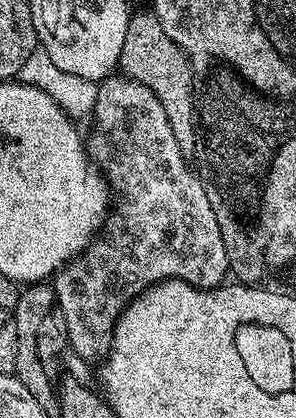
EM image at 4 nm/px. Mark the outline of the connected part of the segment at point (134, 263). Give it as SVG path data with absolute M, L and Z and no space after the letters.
M109 76L99 83L96 88L96 103L90 115L92 131L86 134L86 149L93 166L103 174L108 182L109 191L114 195L114 209L111 211L110 220L105 221L99 234L93 238L91 244L84 249L81 254L64 263L54 275L54 285L56 288L56 305L66 316L66 332L68 333L68 344L71 353L77 354L84 362L96 362L107 358L108 349L112 346L112 333L116 327L116 322L120 319L121 312L127 308L128 304L137 298L144 290L149 290L151 286L157 286L168 278L177 278L186 284L196 286L200 290L214 290L225 281L224 277L229 277L228 257L226 256L226 244L222 244L222 232L218 228L216 219L216 207L213 199L208 199L208 190L200 183L200 178L188 167L185 150L174 140L174 128L170 128L170 120L166 120L166 108L162 108L162 100L154 96L150 88L138 84L134 80L123 76Z

